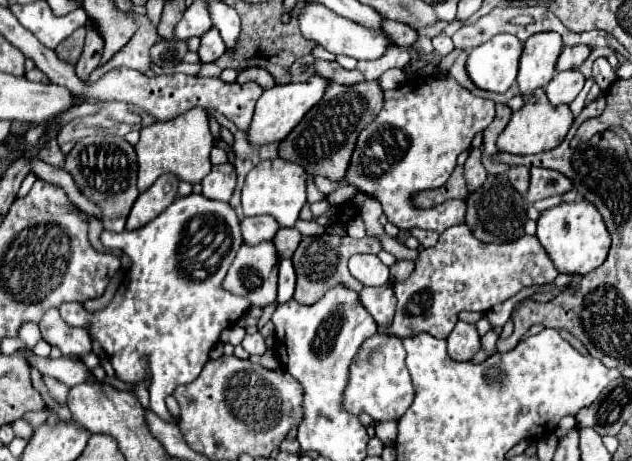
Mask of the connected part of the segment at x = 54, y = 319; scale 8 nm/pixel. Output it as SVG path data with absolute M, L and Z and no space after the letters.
M56 307L46 311L46 315L42 317L40 331L42 331L42 339L46 339L50 345L56 345L62 351L62 355L92 353L92 339L88 331L66 325L64 319L60 319Z

